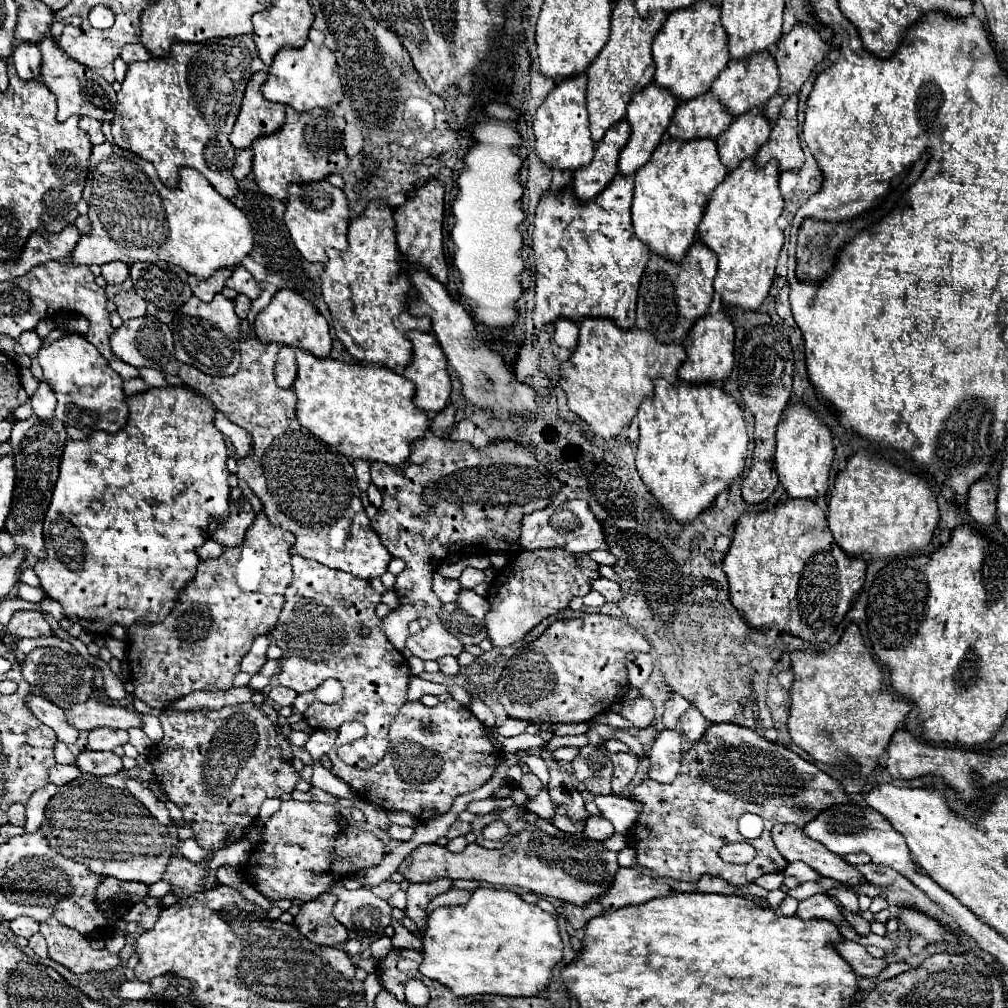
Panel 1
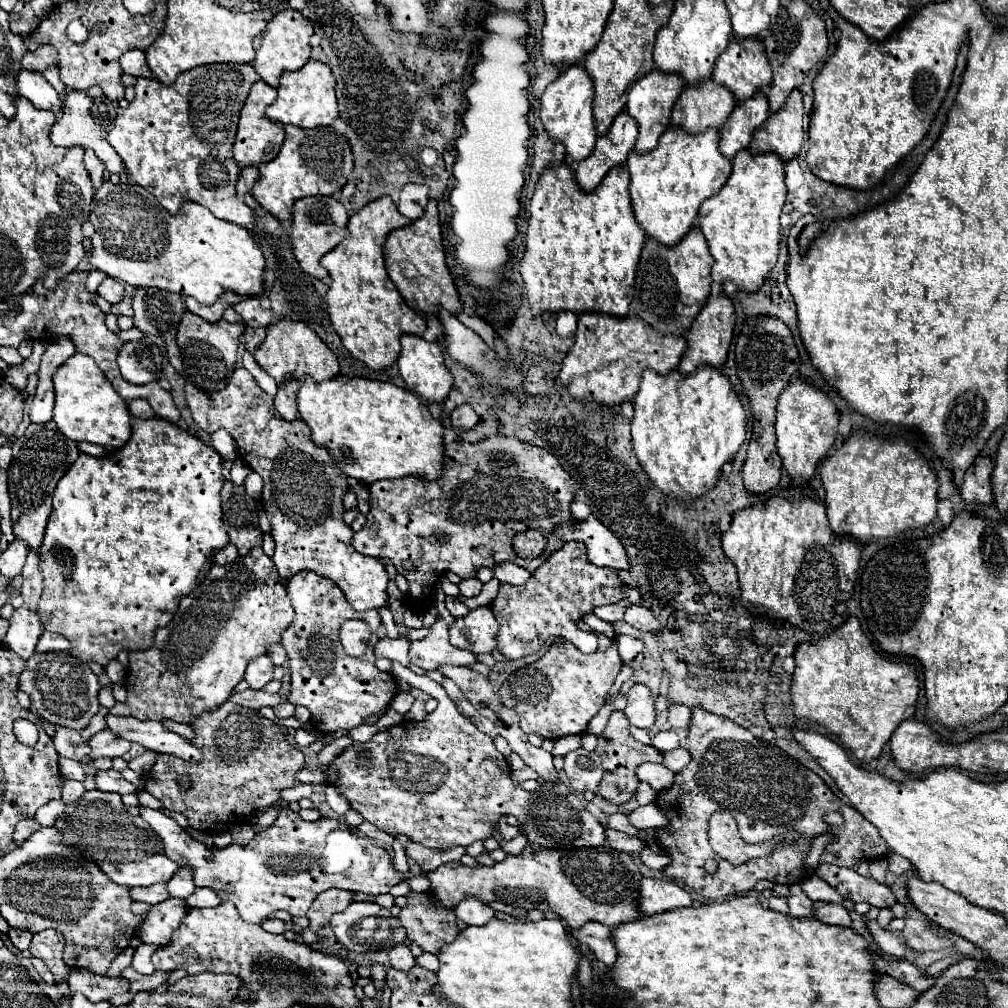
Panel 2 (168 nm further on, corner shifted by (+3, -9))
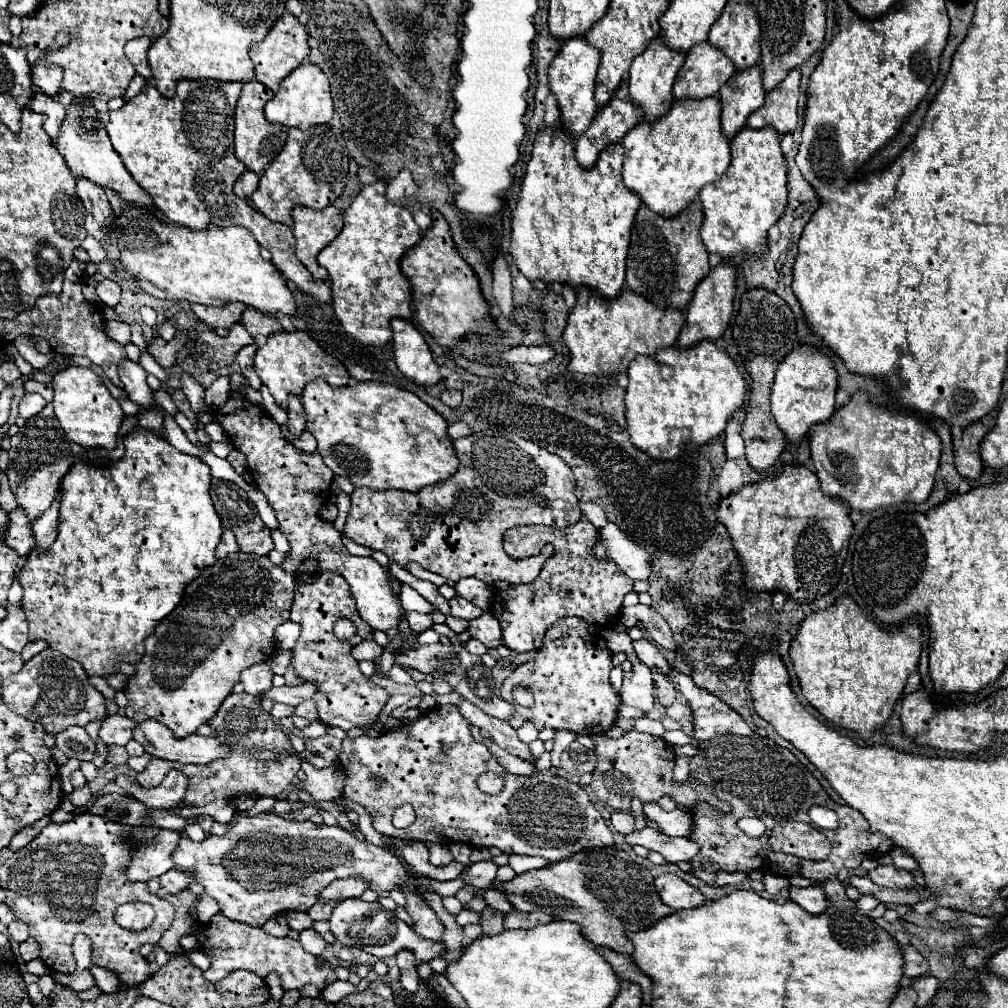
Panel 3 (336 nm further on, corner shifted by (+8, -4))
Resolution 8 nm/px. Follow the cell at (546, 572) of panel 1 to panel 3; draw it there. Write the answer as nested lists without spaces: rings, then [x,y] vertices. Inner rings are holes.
[[[577,522],[567,530],[547,528],[547,526],[515,526],[503,536],[505,552],[511,558],[527,558],[541,552],[541,548],[551,542],[555,546],[553,556],[543,564],[537,580],[529,584],[509,586],[507,590],[495,590],[491,612],[501,622],[503,644],[513,652],[527,652],[541,648],[545,630],[561,618],[579,616],[589,624],[607,626],[617,620],[623,596],[633,590],[633,580],[625,578],[613,562],[597,560],[591,552],[597,540],[597,528],[591,522]]]

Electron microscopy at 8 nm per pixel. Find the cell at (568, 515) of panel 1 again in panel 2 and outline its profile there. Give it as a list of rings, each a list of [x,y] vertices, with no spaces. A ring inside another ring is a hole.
[[[592,515],[586,521],[578,523],[574,531],[570,531],[570,527],[562,527],[562,531],[558,531],[558,537],[564,541],[582,541],[586,545],[590,563],[598,567],[630,571],[626,549],[622,547],[618,537]]]

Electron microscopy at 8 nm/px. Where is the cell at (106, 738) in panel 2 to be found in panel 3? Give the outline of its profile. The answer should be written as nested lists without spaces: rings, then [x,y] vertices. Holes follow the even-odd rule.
[[[111,714],[111,716],[105,716],[101,720],[101,728],[99,728],[99,740],[107,746],[111,744],[121,744],[125,746],[133,736],[131,736],[131,730],[133,730],[135,722],[131,722],[127,716],[121,716],[121,714]]]

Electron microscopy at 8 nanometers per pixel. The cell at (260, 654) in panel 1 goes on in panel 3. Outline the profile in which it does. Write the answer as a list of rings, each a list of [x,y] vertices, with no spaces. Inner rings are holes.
[[[267,662],[253,664],[241,672],[241,684],[245,686],[247,694],[261,694],[263,690],[269,690],[271,678],[273,678],[273,672]]]

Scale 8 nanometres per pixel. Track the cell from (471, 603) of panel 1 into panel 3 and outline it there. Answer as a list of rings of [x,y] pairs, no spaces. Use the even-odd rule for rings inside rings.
[[[485,610],[485,614],[481,614],[481,618],[475,618],[469,622],[467,632],[471,634],[471,638],[481,640],[487,648],[497,648],[501,644],[501,628],[497,618]]]

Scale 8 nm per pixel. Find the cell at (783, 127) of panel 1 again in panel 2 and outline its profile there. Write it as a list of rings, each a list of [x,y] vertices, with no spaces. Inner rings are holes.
[[[796,89],[788,95],[782,109],[770,113],[770,117],[754,131],[750,141],[750,151],[770,151],[780,155],[784,161],[794,159],[802,149],[804,129],[802,129],[802,95]]]

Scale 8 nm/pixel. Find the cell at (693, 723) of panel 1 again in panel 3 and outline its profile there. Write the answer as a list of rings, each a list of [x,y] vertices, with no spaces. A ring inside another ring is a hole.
[[[653,670],[653,680],[657,684],[657,698],[659,698],[659,702],[663,706],[673,704],[673,700],[675,700],[675,688],[673,688],[673,684],[669,684],[665,680],[665,676],[661,672],[657,672],[657,670]]]

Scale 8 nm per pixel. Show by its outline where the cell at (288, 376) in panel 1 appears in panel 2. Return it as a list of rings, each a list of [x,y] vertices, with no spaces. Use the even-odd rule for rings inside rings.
[[[284,383],[284,387],[278,387],[278,395],[274,397],[274,407],[286,421],[296,421],[298,405],[296,405],[296,393],[300,389],[300,383]]]

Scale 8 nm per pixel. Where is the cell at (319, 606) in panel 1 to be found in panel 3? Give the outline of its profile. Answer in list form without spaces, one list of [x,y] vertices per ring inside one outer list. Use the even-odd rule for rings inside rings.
[[[323,572],[311,584],[297,584],[289,620],[301,624],[301,636],[293,648],[291,664],[303,682],[313,682],[317,686],[313,702],[317,704],[319,722],[325,726],[339,726],[343,730],[373,724],[389,700],[389,694],[359,670],[359,662],[351,654],[353,646],[363,642],[371,630],[367,622],[357,614],[345,578],[335,572]],[[339,618],[349,618],[357,624],[357,636],[353,636],[353,640],[341,642],[333,636],[333,624]]]

